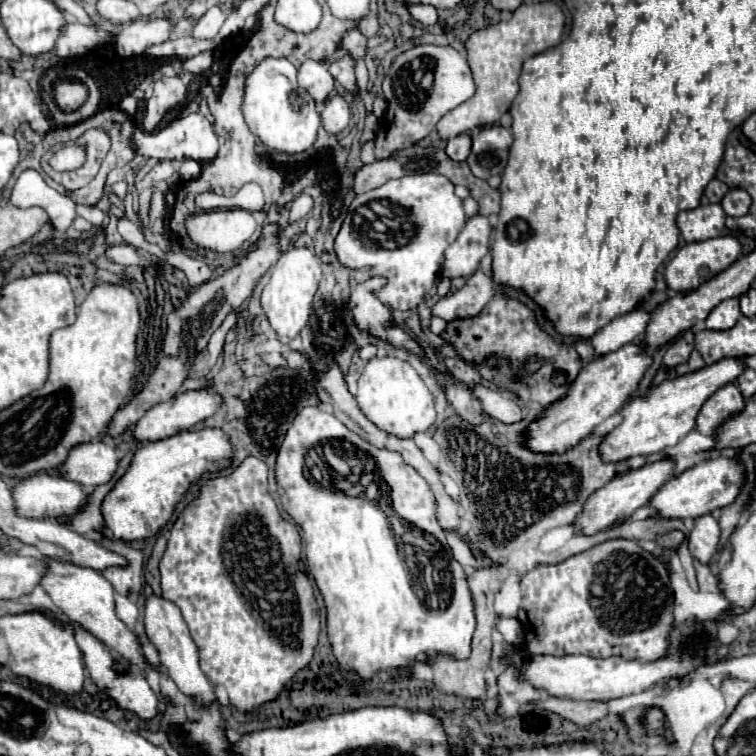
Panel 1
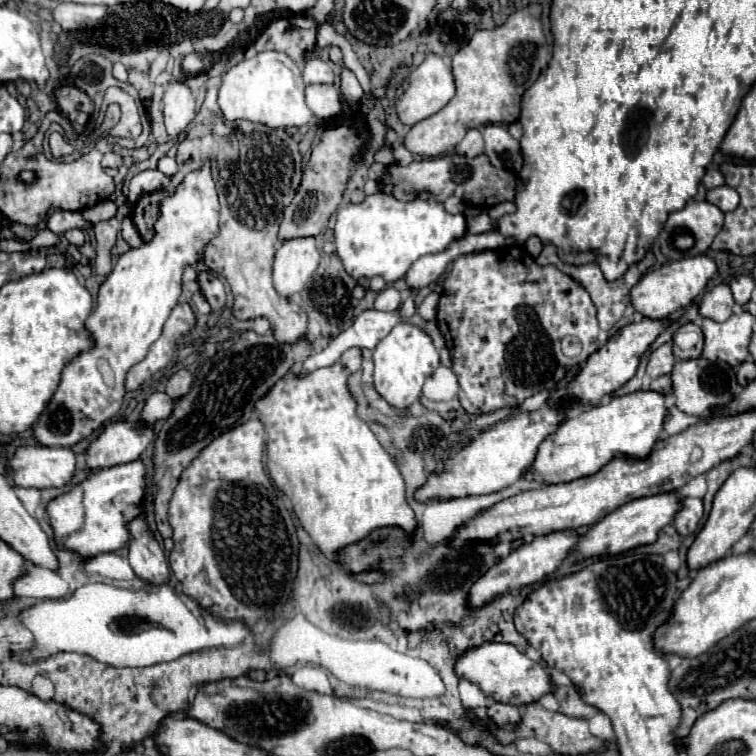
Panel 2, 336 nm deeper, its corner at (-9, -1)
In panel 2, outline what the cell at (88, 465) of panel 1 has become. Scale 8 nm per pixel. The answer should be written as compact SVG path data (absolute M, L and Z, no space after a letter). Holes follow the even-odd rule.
M19 447L9 461L11 477L19 487L65 487L77 465L77 455L65 447Z

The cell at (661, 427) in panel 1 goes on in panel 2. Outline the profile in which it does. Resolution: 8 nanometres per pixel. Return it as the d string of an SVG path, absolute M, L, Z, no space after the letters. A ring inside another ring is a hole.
M635 391L623 397L613 397L611 403L595 407L591 411L569 415L567 423L543 441L535 467L527 471L527 479L545 479L549 483L567 483L573 479L595 475L603 465L615 457L633 457L645 459L663 431L667 417L665 393L659 391Z

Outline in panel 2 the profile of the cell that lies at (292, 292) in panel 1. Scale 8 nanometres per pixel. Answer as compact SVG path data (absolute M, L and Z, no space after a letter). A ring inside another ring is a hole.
M313 237L281 243L273 263L273 281L277 293L285 299L293 299L293 295L301 293L319 267L319 259L321 255Z

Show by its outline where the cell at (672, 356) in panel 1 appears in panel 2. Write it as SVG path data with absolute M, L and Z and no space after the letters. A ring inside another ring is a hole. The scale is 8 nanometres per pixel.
M665 343L659 349L655 349L649 357L649 365L647 365L647 375L649 377L661 377L671 373L671 369L675 367L675 355L673 355L673 345Z

